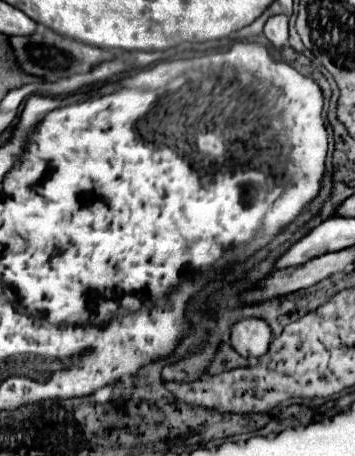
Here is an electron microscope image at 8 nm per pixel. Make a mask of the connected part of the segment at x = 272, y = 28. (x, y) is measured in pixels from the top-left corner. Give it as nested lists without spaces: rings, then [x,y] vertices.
[[[273,16],[267,20],[263,36],[269,40],[273,50],[281,50],[287,44],[287,16]]]

